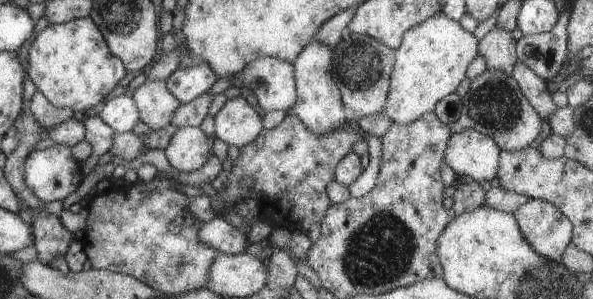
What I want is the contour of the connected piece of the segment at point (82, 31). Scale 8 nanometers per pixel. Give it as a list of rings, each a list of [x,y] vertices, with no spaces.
[[[78,18],[61,24],[49,24],[42,30],[30,47],[29,77],[34,81],[37,89],[42,90],[49,102],[58,108],[84,111],[98,105],[106,99],[106,95],[115,89],[128,71],[121,58],[116,57],[108,47],[106,38],[92,18]]]

